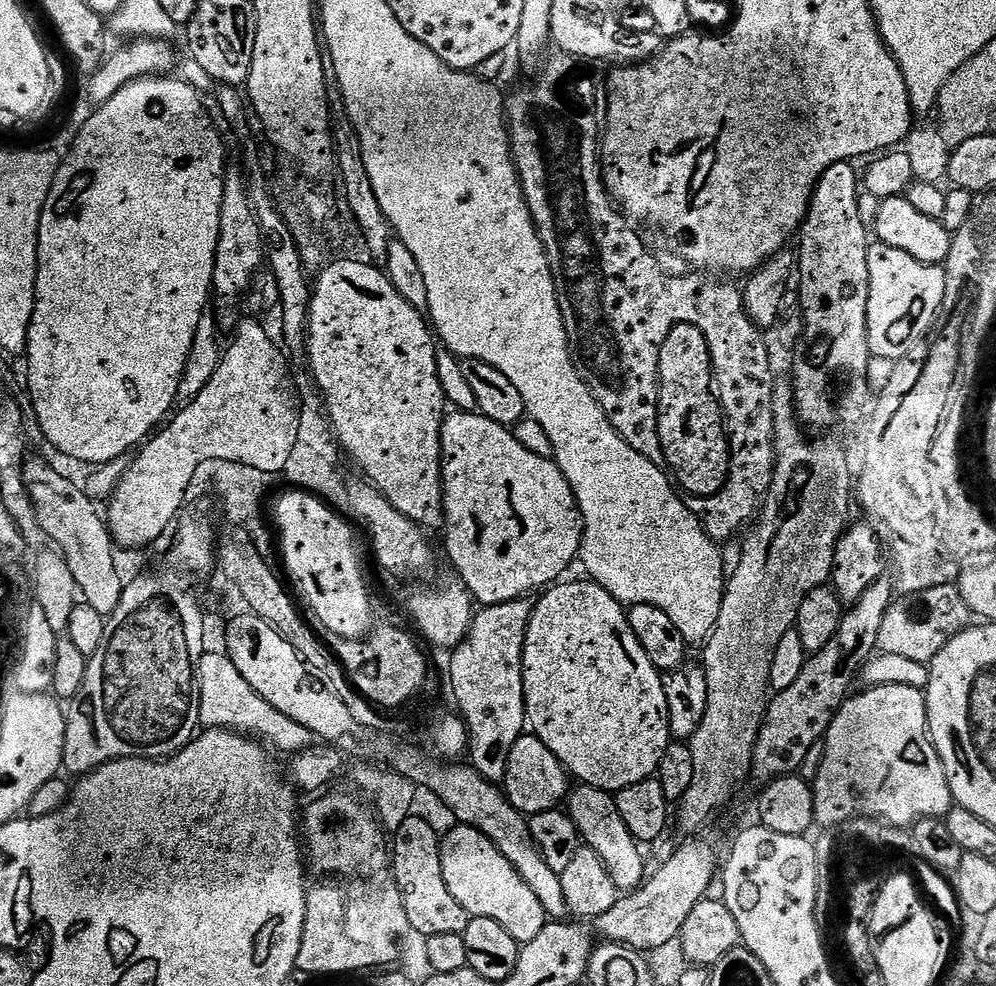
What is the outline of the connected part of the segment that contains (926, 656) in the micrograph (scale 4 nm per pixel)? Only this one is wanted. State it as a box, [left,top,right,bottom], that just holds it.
[877,584,974,664]

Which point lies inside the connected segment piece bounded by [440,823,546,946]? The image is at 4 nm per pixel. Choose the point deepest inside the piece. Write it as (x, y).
(486, 885)

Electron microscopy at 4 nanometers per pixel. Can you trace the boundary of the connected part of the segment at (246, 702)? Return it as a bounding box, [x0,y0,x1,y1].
[197,650,314,756]

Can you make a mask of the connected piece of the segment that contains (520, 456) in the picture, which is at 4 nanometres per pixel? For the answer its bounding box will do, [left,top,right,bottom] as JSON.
[440,410,584,606]

